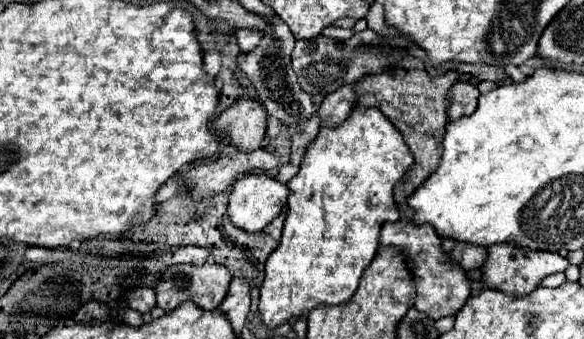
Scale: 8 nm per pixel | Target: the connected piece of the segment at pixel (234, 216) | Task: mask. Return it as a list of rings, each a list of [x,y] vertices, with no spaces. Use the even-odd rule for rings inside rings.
[[[249,174],[243,176],[241,180],[235,182],[233,192],[229,196],[229,216],[231,222],[243,230],[249,232],[259,232],[263,230],[285,206],[287,206],[287,198],[289,198],[291,190],[285,182],[267,176],[267,174]]]

